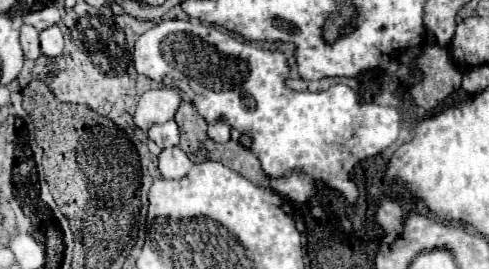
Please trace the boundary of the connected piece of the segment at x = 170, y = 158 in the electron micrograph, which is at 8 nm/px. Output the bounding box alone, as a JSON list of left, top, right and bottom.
[158,147,192,179]

